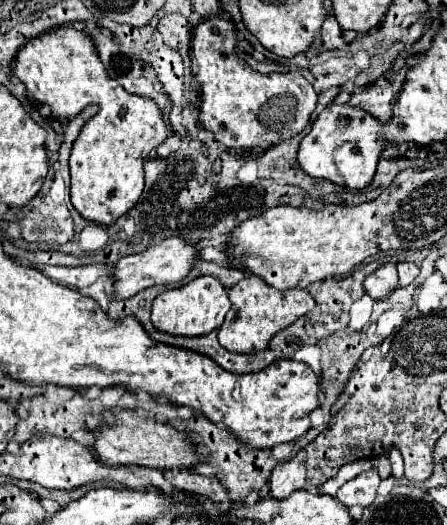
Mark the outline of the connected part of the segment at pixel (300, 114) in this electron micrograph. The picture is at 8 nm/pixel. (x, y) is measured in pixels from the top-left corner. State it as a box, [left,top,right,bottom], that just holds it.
[191,17,317,149]

